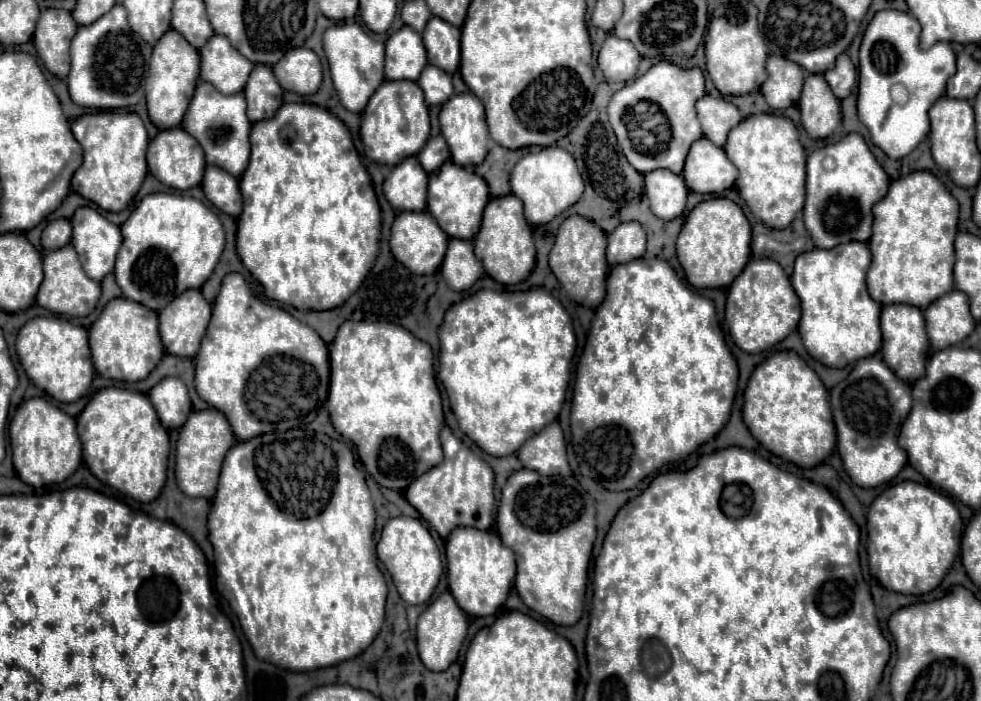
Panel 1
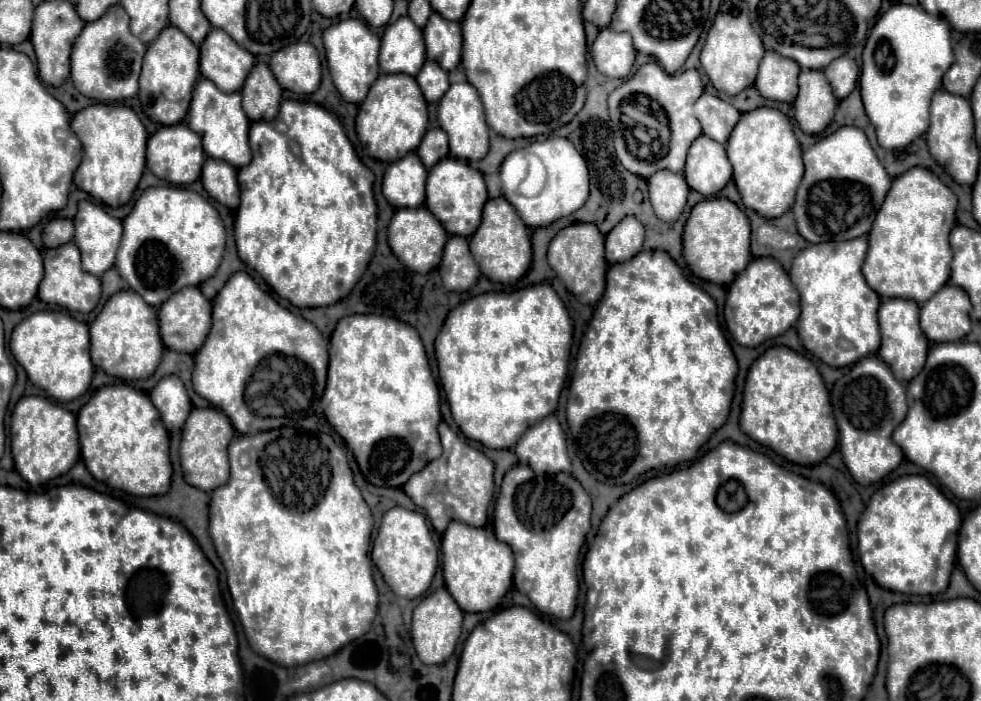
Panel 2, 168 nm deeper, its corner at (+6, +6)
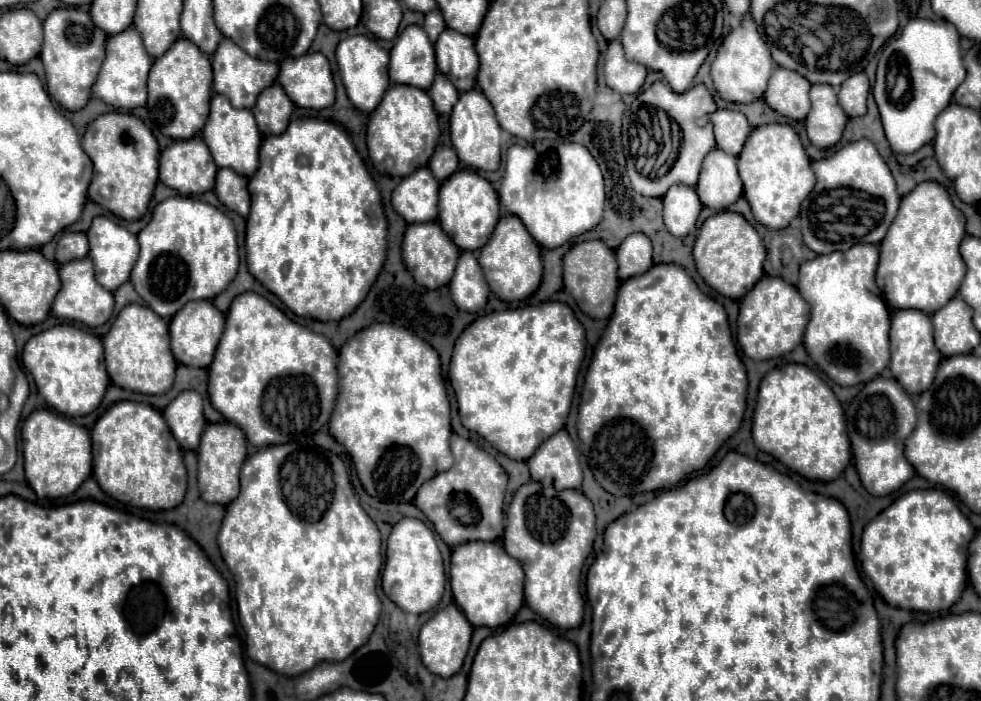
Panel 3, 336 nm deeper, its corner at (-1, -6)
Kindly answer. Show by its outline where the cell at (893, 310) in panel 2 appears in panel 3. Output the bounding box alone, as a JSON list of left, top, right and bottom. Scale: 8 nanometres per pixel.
[890,310,942,396]

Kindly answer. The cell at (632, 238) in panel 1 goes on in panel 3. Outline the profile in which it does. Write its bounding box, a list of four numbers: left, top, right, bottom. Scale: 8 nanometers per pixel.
[616,232,652,280]

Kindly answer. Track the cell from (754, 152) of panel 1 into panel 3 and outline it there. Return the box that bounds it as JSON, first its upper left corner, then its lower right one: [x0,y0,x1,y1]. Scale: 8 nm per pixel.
[738,122,816,230]

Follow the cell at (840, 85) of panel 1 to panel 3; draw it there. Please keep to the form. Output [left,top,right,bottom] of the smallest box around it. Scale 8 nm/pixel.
[838,72,870,118]

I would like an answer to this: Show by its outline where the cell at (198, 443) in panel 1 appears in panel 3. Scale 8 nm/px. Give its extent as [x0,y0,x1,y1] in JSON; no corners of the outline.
[198,422,246,504]

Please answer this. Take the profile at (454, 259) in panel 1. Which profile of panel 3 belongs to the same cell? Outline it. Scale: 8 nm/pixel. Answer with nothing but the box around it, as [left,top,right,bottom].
[450,252,490,312]

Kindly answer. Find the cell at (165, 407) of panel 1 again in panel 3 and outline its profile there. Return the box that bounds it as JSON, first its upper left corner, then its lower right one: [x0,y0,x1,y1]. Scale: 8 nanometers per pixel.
[164,390,206,450]

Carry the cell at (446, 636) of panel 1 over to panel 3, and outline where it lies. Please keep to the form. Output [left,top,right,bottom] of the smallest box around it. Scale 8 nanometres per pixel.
[418,602,472,678]

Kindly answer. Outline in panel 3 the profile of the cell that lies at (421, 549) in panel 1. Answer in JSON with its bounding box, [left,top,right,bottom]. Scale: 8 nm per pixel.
[382,518,444,614]

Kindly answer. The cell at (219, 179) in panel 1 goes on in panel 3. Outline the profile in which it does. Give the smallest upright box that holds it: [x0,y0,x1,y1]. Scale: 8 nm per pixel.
[214,168,250,216]

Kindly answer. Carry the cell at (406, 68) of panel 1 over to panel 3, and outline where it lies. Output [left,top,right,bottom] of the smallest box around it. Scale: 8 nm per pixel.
[390,26,436,90]

